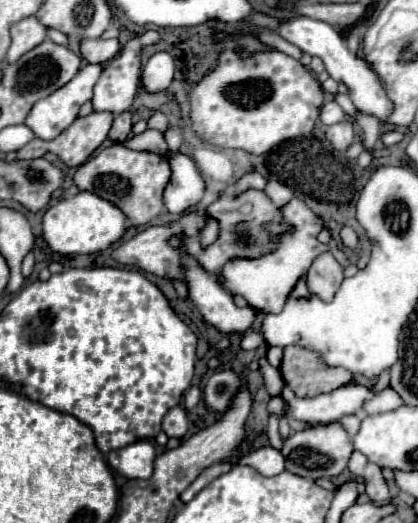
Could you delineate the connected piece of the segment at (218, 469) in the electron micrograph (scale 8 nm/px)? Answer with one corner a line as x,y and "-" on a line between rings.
220,462
220,464
214,464
214,466
210,466
210,468
206,468
184,492
182,492
182,496
180,496
180,500
182,502
190,502
202,488
206,488
212,480
216,480
218,476
222,476
222,474
226,474
228,470
230,470
232,466
228,464
228,462

